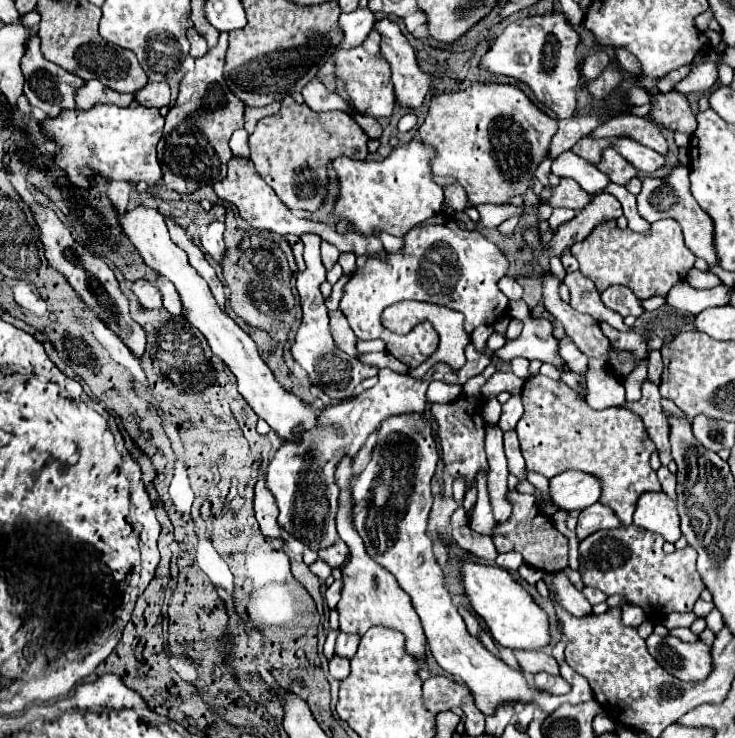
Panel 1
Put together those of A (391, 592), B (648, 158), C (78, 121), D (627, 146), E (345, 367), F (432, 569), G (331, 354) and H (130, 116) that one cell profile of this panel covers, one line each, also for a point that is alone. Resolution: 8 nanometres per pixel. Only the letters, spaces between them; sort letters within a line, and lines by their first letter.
A
B D
C H
E G
F

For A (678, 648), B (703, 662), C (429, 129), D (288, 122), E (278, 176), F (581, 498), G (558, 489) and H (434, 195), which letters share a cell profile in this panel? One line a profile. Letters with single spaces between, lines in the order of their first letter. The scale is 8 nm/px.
A B
C
D E
F G
H

